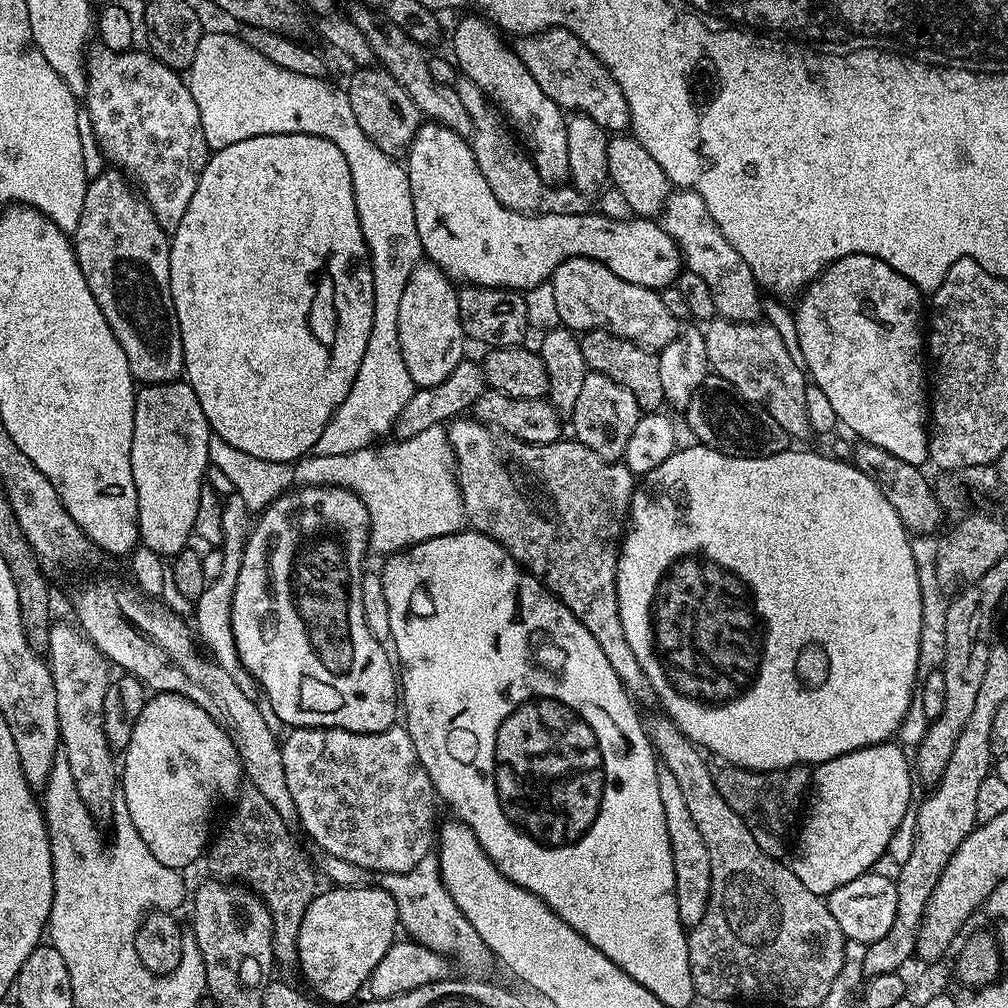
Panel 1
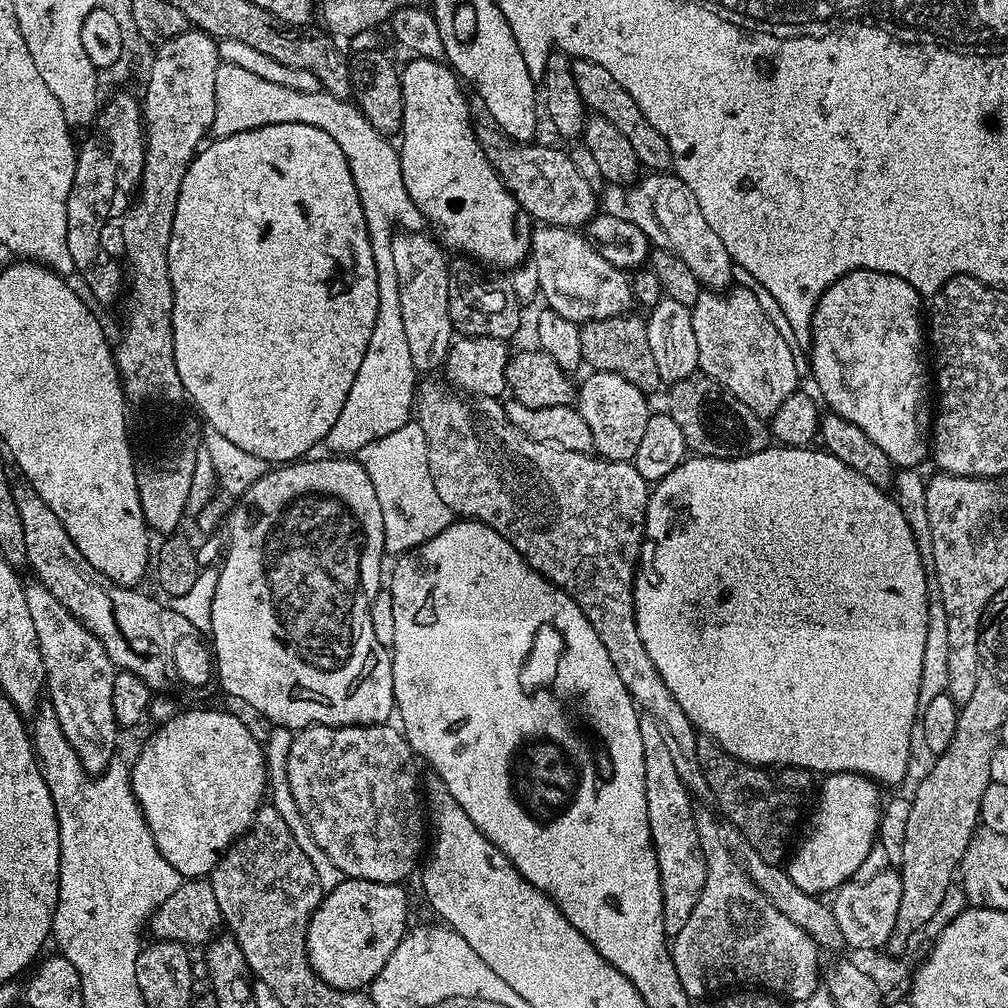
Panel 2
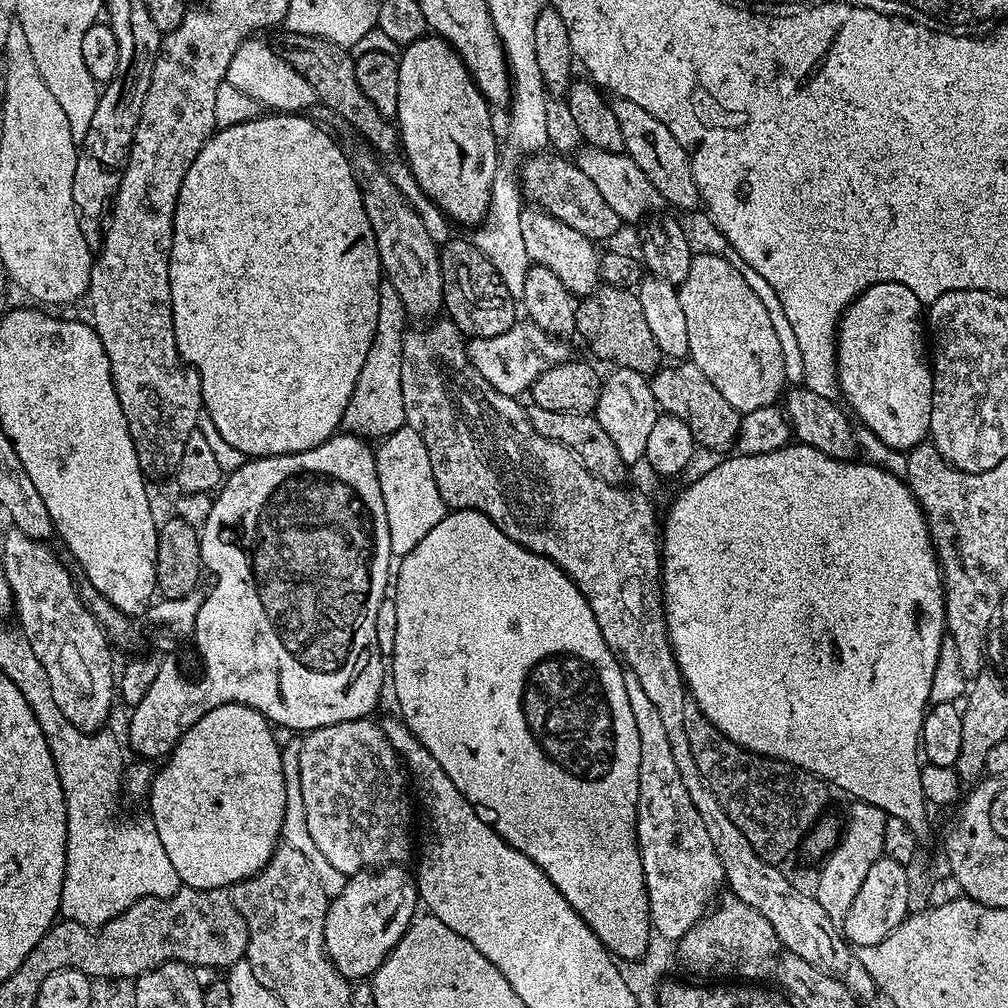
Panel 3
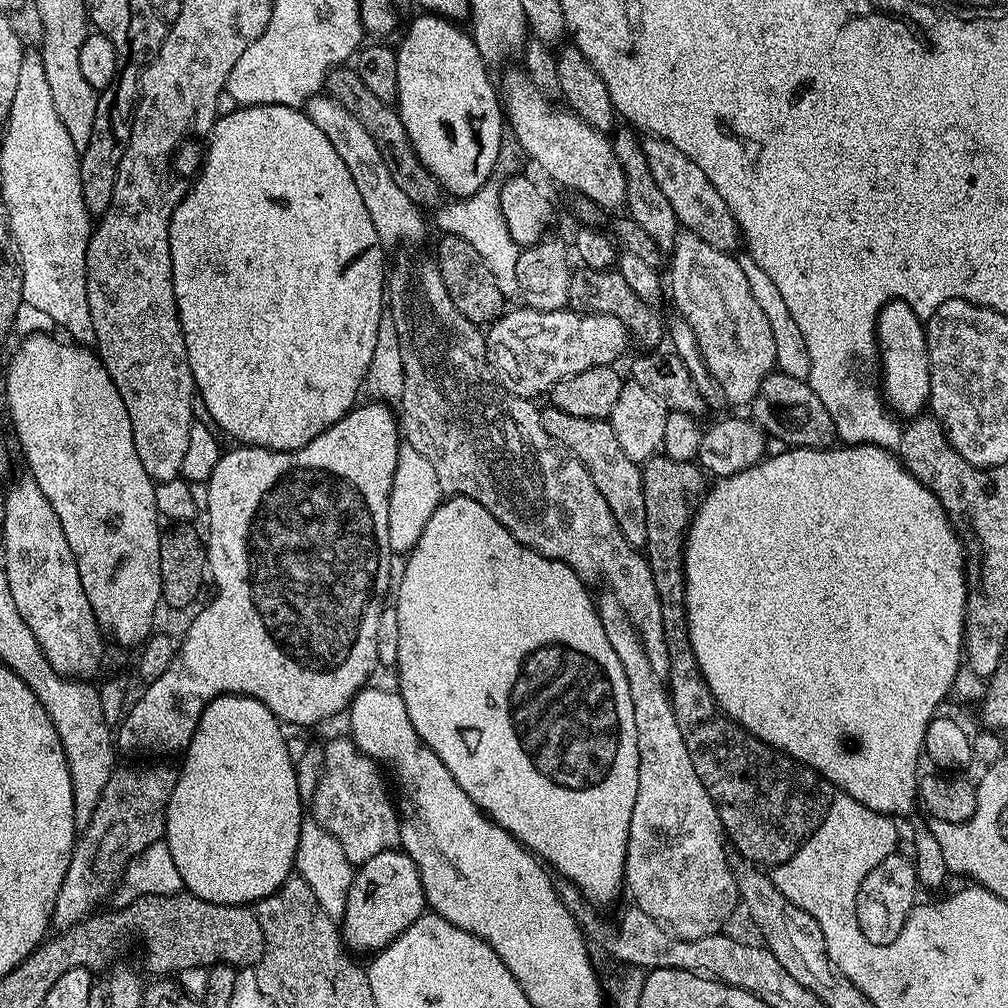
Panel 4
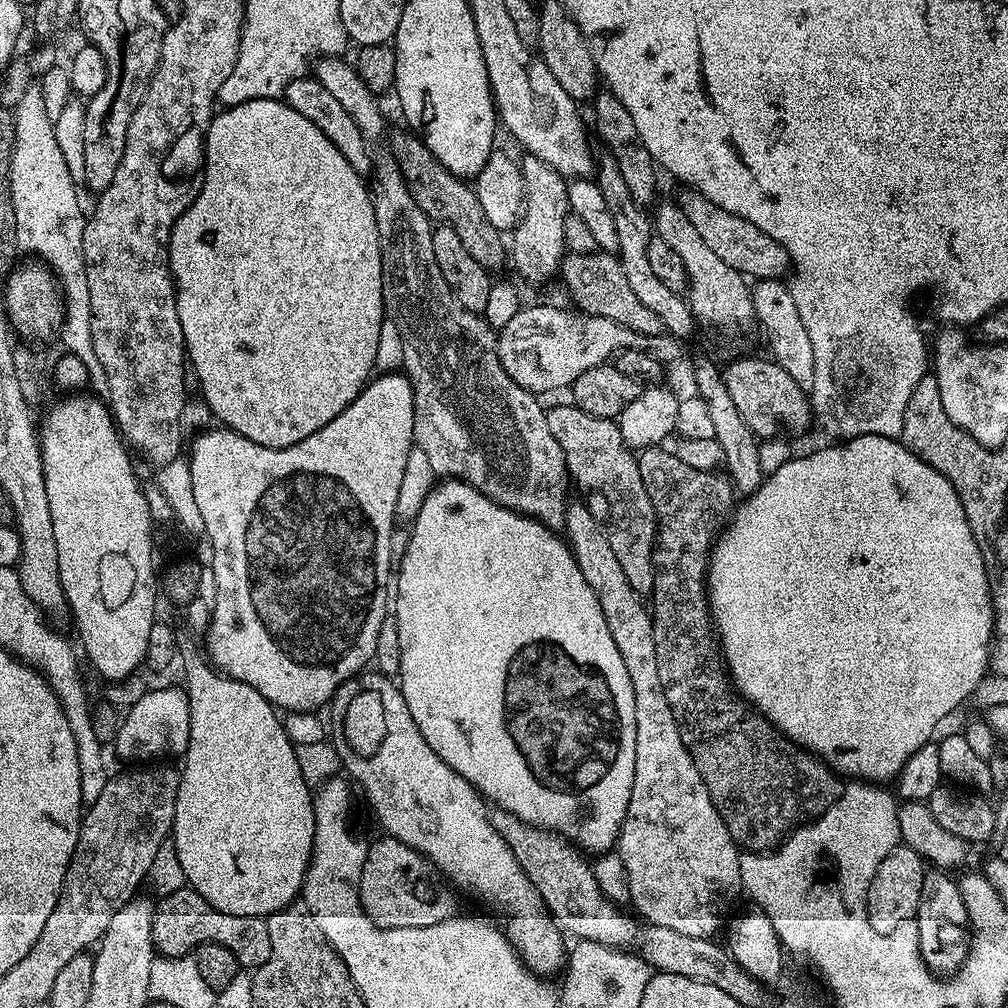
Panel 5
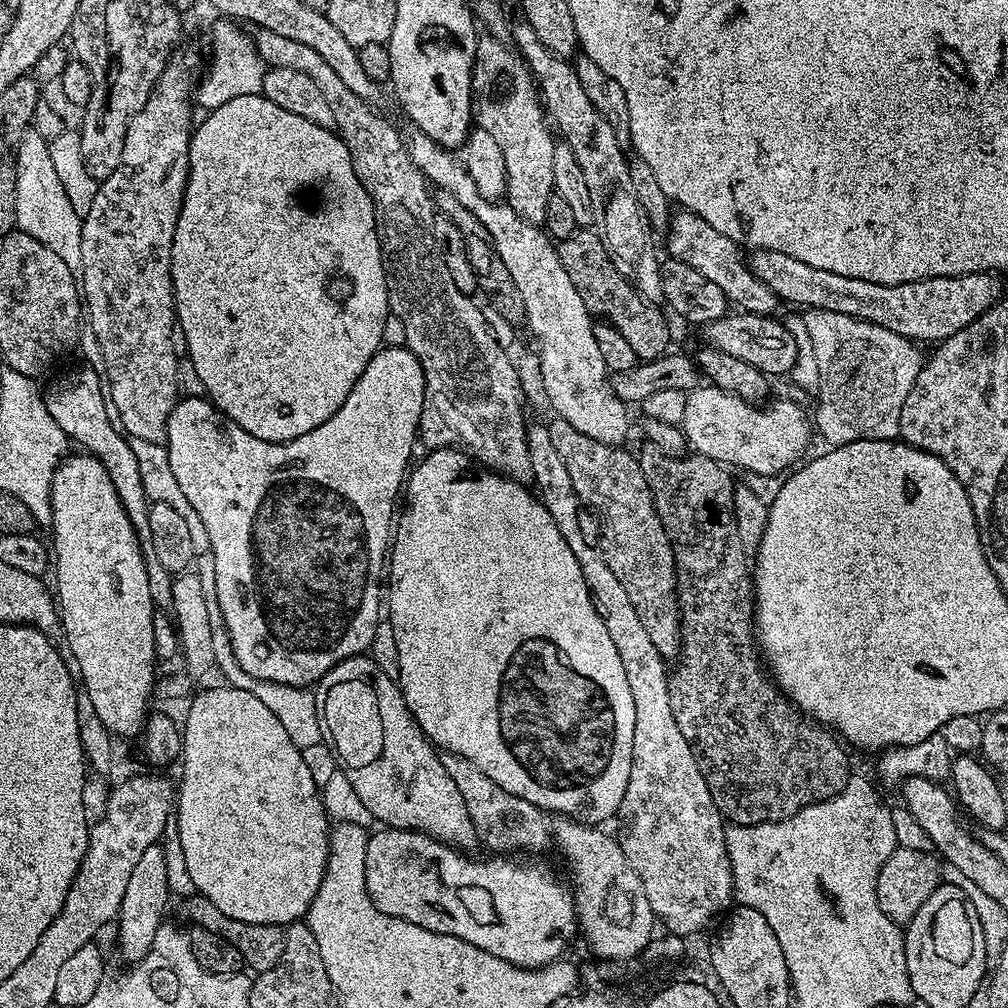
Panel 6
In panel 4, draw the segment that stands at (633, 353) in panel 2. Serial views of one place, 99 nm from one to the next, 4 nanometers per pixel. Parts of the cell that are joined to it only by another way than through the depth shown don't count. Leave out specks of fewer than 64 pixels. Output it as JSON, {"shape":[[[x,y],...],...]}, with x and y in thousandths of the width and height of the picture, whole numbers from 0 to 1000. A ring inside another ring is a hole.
{"shape":[[[578,264],[570,267],[564,280],[563,305],[568,310],[609,313],[616,317],[622,332],[627,332],[636,341],[636,346],[651,347],[656,344],[655,336],[659,333],[659,321],[650,310],[652,307],[637,300],[637,296],[633,296],[633,292],[625,288],[625,283],[613,268],[591,269]]]}

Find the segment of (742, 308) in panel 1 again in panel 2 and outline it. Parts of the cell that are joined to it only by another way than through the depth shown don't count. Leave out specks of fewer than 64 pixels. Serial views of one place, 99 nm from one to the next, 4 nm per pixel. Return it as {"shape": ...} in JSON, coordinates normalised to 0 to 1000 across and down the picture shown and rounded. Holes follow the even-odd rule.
{"shape":[[[639,173],[624,187],[627,188],[623,190],[622,217],[626,218],[629,224],[633,224],[637,232],[641,232],[652,247],[667,250],[677,256],[677,260],[681,260],[681,264],[688,268],[688,276],[694,280],[695,285],[703,289],[716,290],[727,281],[727,260],[724,252],[720,244],[716,244],[716,236],[712,236],[708,228],[704,228],[704,220],[700,220],[700,215],[696,212],[696,204],[692,204],[692,196],[688,196],[688,188],[685,188],[681,181],[677,181],[669,173]]]}

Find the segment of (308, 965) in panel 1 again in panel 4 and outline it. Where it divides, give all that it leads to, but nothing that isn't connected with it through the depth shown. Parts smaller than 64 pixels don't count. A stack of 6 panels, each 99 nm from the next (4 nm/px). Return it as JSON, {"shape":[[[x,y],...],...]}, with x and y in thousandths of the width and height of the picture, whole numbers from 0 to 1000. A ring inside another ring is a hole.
{"shape":[[[400,843],[372,847],[352,862],[339,910],[339,933],[346,941],[372,945],[394,933],[423,904],[419,871]],[[341,916],[341,917],[340,917]],[[346,937],[346,938],[345,938]],[[349,939],[349,940],[348,940]]]}

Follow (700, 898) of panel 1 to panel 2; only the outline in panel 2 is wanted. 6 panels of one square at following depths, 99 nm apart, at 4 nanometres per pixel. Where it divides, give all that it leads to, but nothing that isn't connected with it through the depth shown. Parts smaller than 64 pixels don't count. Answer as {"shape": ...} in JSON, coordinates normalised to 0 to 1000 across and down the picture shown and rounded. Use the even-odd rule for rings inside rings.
{"shape":[[[641,709],[635,710],[635,727],[637,728],[637,760],[639,761],[639,775],[641,776],[641,812],[645,819],[645,831],[647,841],[653,851],[653,867],[657,875],[657,901],[659,903],[659,924],[664,930],[673,927],[677,919],[681,919],[681,911],[688,899],[692,899],[692,887],[696,887],[696,879],[700,875],[700,851],[696,847],[696,839],[692,835],[692,823],[690,822],[690,806],[687,797],[688,791],[683,781],[673,772],[673,763],[661,741],[657,727],[653,720],[649,720],[649,712]]]}

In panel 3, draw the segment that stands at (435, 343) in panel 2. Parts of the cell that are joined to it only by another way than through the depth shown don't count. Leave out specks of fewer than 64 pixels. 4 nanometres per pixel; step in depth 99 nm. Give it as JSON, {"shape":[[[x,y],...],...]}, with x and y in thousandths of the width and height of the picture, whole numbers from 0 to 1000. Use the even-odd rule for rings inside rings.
{"shape":[[[368,150],[349,151],[349,172],[363,204],[367,224],[373,229],[377,265],[384,281],[391,284],[406,314],[426,316],[439,303],[439,274],[437,267],[437,246],[429,239],[430,231],[419,224],[419,216],[405,203],[403,196],[391,185],[382,164],[372,159]]]}

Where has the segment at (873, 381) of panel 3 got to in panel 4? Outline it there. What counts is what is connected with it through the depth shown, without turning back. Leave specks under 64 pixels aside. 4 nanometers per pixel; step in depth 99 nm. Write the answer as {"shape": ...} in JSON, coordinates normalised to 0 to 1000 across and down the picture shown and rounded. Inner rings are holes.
{"shape":[[[890,296],[873,307],[869,332],[871,353],[875,358],[875,389],[880,404],[890,414],[908,415],[914,412],[922,404],[923,395],[923,359],[918,322],[902,302]]]}

